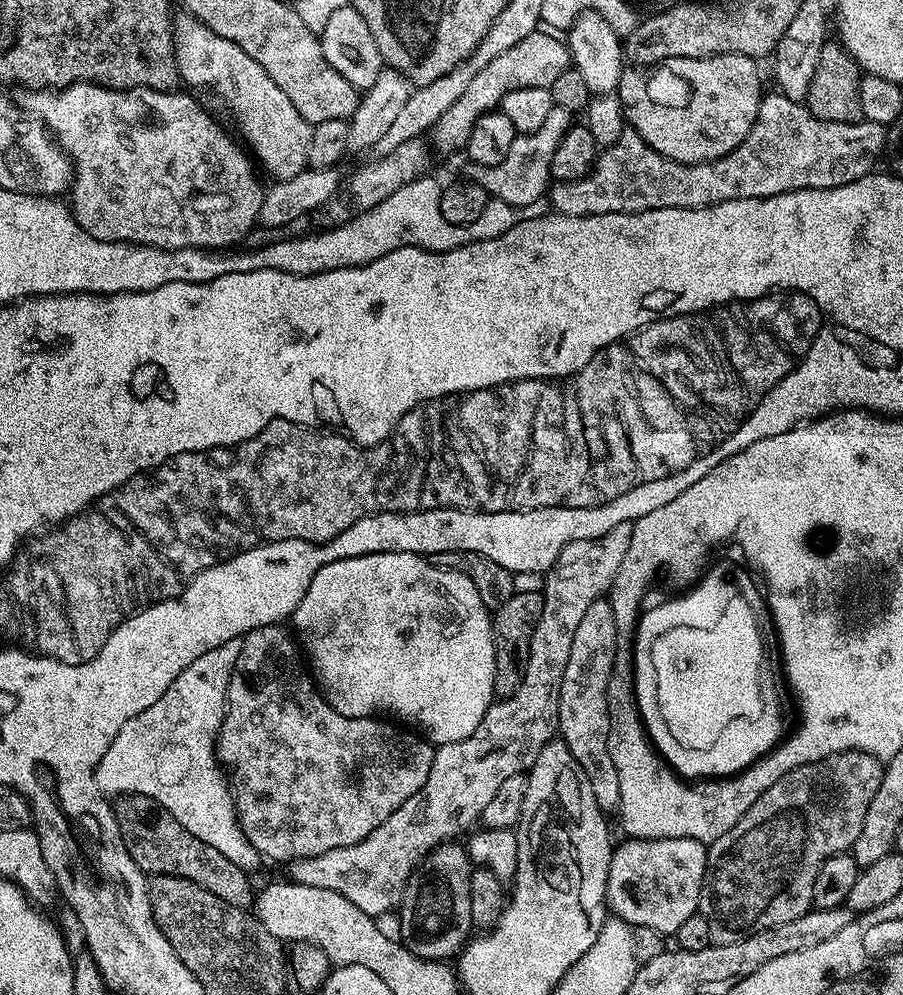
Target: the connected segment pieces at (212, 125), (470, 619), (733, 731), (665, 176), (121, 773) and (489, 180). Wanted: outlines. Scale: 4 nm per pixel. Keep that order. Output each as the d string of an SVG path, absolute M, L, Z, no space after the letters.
M72 84L59 90L28 90L23 93L23 107L48 129L53 140L59 144L72 160L74 179L70 189L70 211L72 217L96 240L115 244L145 244L155 248L202 248L205 250L228 250L239 240L247 241L257 227L260 207L264 201L265 189L256 181L253 161L244 157L245 149L235 144L224 133L224 128L195 100L181 90L163 92L153 88L104 88L100 84Z
M375 552L330 562L326 566L322 566L322 570L318 570L318 574L314 574L314 578L306 590L306 598L302 598L302 602L298 602L298 606L292 611L290 624L298 637L299 647L310 665L311 675L314 677L324 701L334 710L338 710L338 714L342 714L346 718L397 716L397 718L392 718L399 721L401 725L415 730L423 739L433 745L439 746L450 742L462 742L462 738L470 738L470 734L474 734L474 730L478 730L478 726L484 721L486 710L494 702L496 655L492 637L492 616L488 607L482 602L482 598L478 598L478 590L474 586L474 582L470 582L470 578L466 578L466 574L456 572L453 568L442 568L432 562L427 564L424 560L427 559L415 552Z
M713 563L709 572L689 590L685 596L675 597L672 605L660 612L652 612L648 620L639 620L634 633L634 671L636 673L636 704L640 708L640 718L648 730L648 738L655 751L670 765L672 771L684 778L727 778L772 751L782 739L780 733L780 692L776 689L776 672L772 669L772 652L764 637L764 628L771 629L774 621L769 605L760 597L758 584L748 584L753 575L749 572L736 572L736 568L720 568Z
M779 90L765 95L758 106L750 134L730 154L704 164L679 164L658 154L632 128L625 127L618 142L607 145L597 155L587 176L577 180L561 180L550 188L550 204L567 216L593 216L615 212L645 212L663 208L708 208L711 204L730 202L738 198L762 198L807 188L833 188L867 176L877 167L876 159L886 145L885 125L869 120L853 124L826 122L812 113L807 103L791 100Z
M243 639L222 642L222 646L214 646L214 650L206 650L202 658L190 662L154 706L134 714L118 730L110 750L98 762L96 779L102 782L102 791L109 798L145 796L158 802L194 838L202 838L206 846L214 846L234 866L252 874L262 863L262 857L246 838L232 789L216 759L216 739L224 717L230 674L243 645Z
M554 106L550 114L546 114L546 122L542 122L536 132L521 132L516 135L506 158L502 158L498 166L482 166L469 161L465 163L463 175L472 183L482 186L489 197L510 202L519 208L532 204L535 200L544 200L550 188L554 150L558 150L558 142L562 142L566 130L571 128L573 123L573 112Z

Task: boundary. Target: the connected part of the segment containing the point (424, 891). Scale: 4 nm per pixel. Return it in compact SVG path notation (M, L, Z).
M449 842L440 844L429 852L412 871L398 905L398 936L418 958L448 962L459 957L460 949L468 943L474 928L470 914L470 874L473 867L472 861L468 858L467 847L460 842Z

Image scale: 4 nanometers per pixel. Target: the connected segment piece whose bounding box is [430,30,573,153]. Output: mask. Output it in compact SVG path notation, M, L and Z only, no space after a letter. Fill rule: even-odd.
M537 30L530 33L518 46L510 46L491 62L488 62L466 90L462 90L458 100L444 114L430 131L430 144L437 153L456 152L465 147L470 138L470 130L474 130L474 122L482 118L482 114L493 111L500 100L515 88L546 88L551 89L552 83L573 63L572 54L567 43L560 40L559 35L548 30ZM552 35L552 36L551 36ZM440 151L440 152L439 152Z

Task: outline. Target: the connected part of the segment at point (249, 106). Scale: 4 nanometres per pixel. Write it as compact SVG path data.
M177 15L172 25L172 37L181 81L196 88L209 88L224 99L225 106L240 123L241 134L248 139L247 147L256 151L255 159L258 162L260 159L265 170L272 175L271 179L298 178L298 174L305 172L309 167L308 151L313 125L308 124L298 110L294 110L290 98L286 98L274 78L270 78L270 74L266 74L266 70L262 70L250 54L234 46L230 38L214 34L214 30L193 16Z

